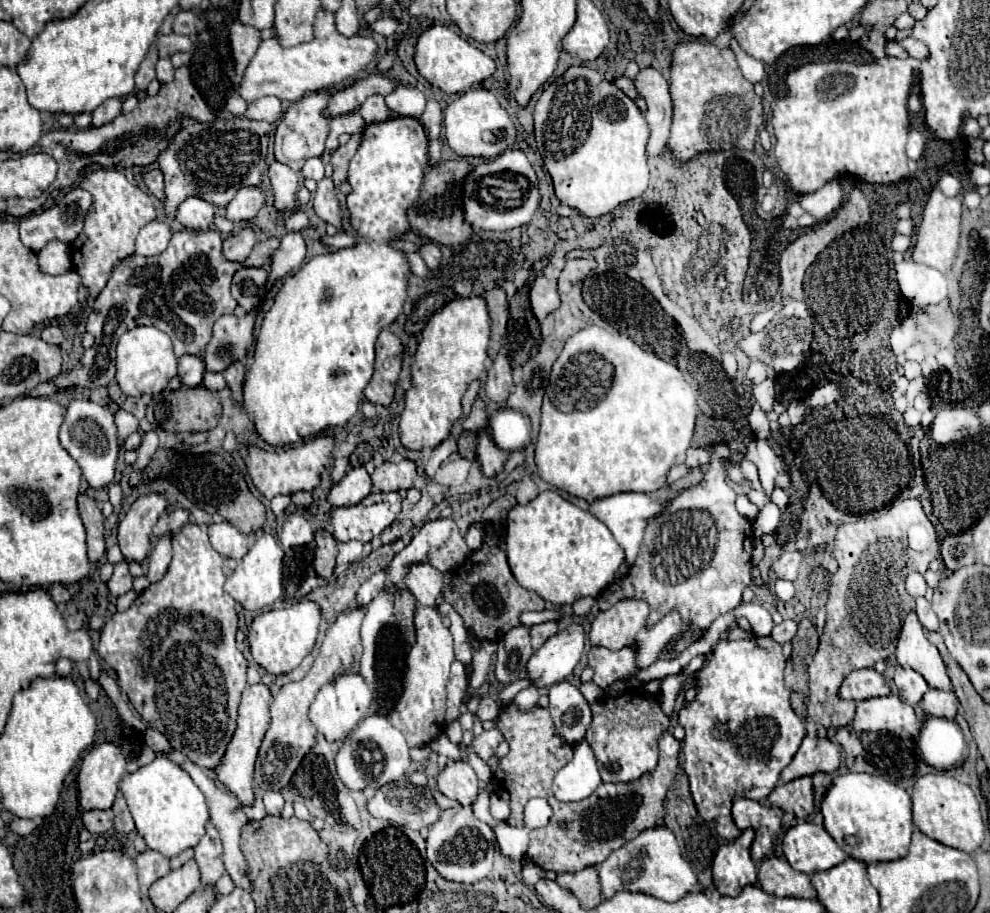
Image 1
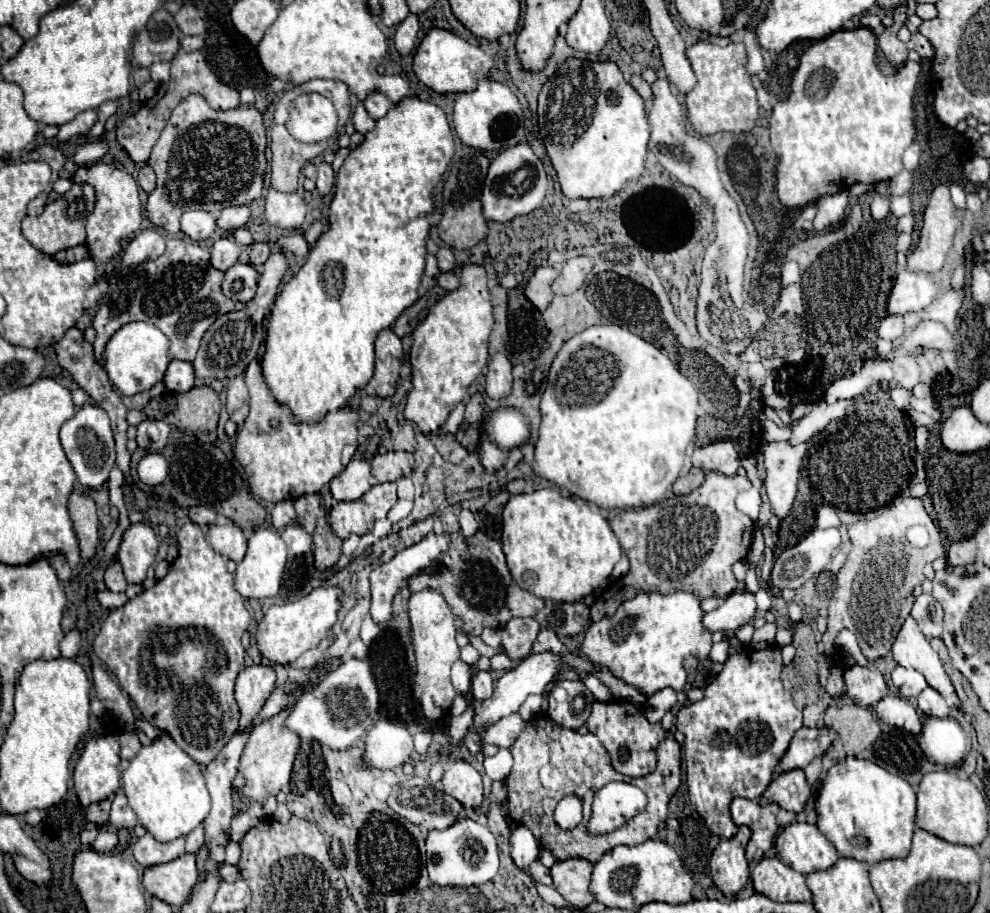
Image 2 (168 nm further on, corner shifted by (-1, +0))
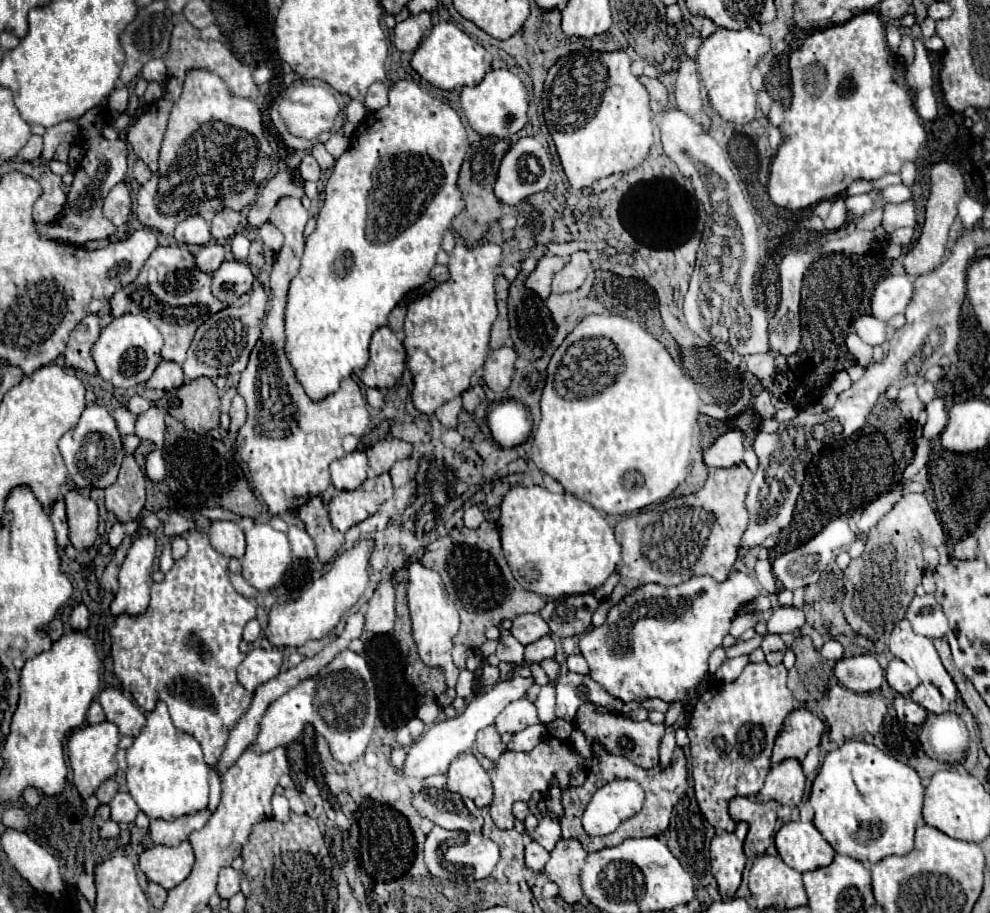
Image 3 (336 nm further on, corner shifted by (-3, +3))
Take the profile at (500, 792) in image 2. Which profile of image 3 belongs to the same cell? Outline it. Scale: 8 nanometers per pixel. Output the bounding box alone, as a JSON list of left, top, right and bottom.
[476,725,506,768]

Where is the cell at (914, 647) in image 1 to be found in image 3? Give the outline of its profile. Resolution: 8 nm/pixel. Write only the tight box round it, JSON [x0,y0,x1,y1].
[888,619,958,701]

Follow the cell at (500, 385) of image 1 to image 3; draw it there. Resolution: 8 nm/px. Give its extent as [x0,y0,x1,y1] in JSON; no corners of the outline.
[484,347,516,391]

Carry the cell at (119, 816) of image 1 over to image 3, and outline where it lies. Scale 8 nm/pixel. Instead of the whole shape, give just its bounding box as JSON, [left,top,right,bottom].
[110,791,140,823]

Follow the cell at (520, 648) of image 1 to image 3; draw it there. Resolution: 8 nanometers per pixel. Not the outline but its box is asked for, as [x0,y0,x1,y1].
[512,613,550,645]

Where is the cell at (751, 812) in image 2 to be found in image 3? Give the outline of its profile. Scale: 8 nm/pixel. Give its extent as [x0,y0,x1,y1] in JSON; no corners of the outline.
[730,797,776,857]

